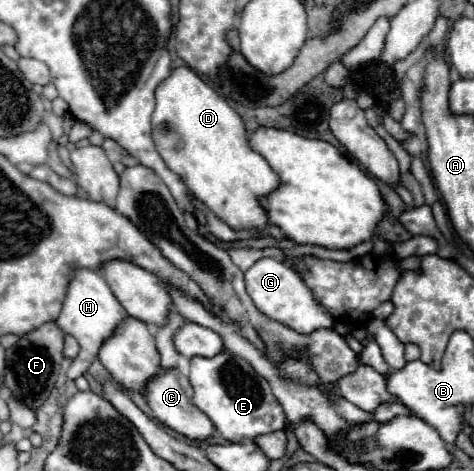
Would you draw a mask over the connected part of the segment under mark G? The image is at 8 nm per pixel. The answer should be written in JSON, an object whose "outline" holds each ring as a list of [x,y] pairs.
{"outline":[[[260,258],[246,270],[246,290],[262,314],[300,334],[332,328],[336,322],[332,316],[328,316],[328,310],[312,296],[312,290],[304,284],[304,278],[294,268],[276,258]]]}

